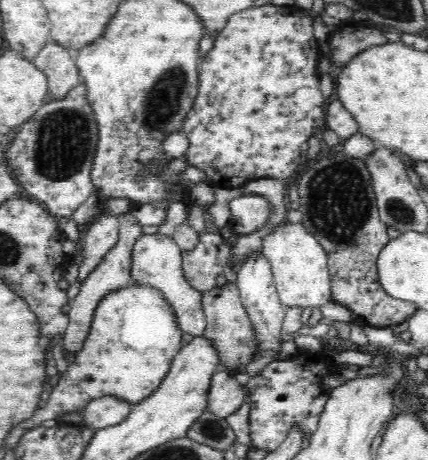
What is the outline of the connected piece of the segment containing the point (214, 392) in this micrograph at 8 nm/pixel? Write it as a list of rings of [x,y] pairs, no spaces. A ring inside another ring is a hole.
[[[214,371],[210,375],[206,409],[224,419],[240,407],[246,397],[245,393],[245,389],[229,371]]]

